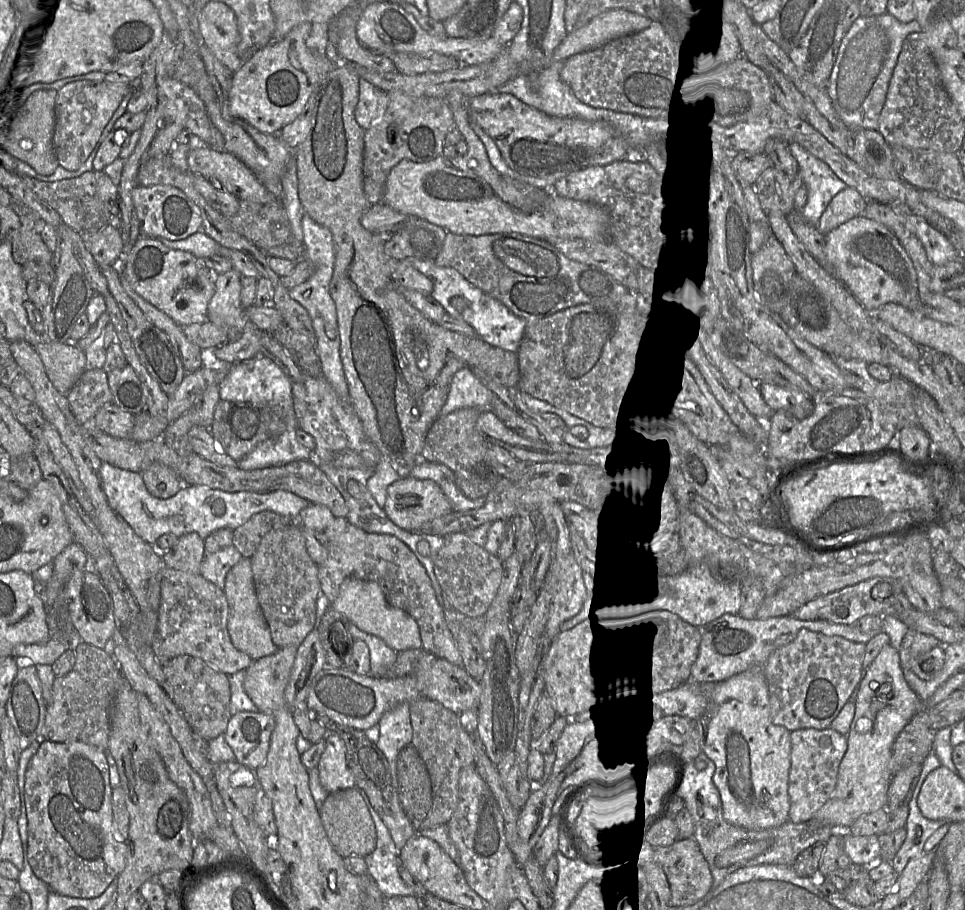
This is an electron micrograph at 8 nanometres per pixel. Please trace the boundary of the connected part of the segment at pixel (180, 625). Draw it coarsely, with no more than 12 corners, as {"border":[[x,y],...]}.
{"border":[[198,574],[162,575],[162,654],[227,675],[253,660],[228,632],[224,590]]}

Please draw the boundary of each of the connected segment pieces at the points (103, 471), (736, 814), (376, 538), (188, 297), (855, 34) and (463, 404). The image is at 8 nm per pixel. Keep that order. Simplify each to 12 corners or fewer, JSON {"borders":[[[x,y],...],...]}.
{"borders":[[[102,462],[109,506],[146,543],[235,529],[262,511],[297,523],[287,490],[184,485],[160,499],[139,472]],[[762,666],[713,684],[693,737],[723,818],[789,821],[790,731]],[[336,517],[317,539],[321,593],[377,582],[422,648],[462,666],[424,566],[388,534]],[[140,237],[117,267],[181,327],[209,320],[218,273]],[[887,12],[859,16],[826,87],[848,127],[878,130],[903,42]],[[469,367],[452,378],[440,416],[490,410],[494,395]]]}

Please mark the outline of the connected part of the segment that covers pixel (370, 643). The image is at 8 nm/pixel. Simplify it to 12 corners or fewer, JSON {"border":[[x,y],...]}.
{"border":[[352,622],[353,640],[368,646],[370,674],[387,677],[398,652],[381,638],[361,631]]}

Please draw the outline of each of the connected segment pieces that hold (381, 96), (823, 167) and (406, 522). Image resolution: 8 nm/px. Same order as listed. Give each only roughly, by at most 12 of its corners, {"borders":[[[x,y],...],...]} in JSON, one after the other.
{"borders":[[[360,79],[354,110],[357,123],[369,129],[385,114],[389,95]],[[798,143],[789,150],[808,192],[800,213],[815,226],[846,186]],[[406,476],[388,487],[384,511],[413,532],[453,512],[436,482]]]}

